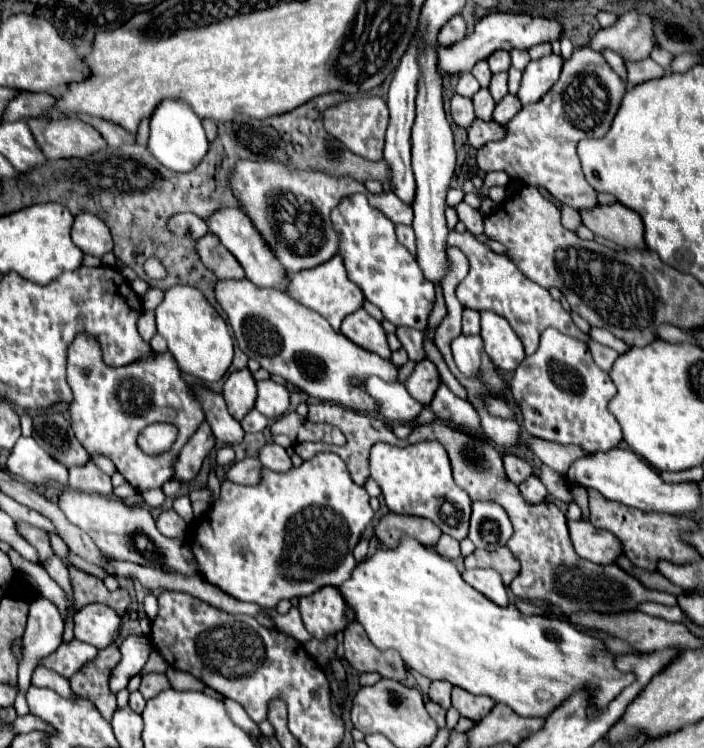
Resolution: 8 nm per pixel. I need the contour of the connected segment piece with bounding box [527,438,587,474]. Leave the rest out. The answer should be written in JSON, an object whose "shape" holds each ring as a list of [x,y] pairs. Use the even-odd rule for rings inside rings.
{"shape":[[[529,438],[527,446],[537,454],[537,458],[545,466],[553,468],[559,474],[567,474],[569,464],[573,464],[573,460],[587,456],[587,452],[583,448],[565,446],[565,444],[557,444],[557,442],[549,442],[549,440],[541,440],[541,438]]]}

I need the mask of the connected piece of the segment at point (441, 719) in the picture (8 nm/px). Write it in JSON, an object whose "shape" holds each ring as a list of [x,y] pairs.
{"shape":[[[425,700],[425,706],[427,706],[427,712],[435,718],[435,722],[441,726],[441,728],[445,728],[445,714],[447,714],[447,710],[445,708],[441,708],[437,702],[433,702],[433,700]]]}

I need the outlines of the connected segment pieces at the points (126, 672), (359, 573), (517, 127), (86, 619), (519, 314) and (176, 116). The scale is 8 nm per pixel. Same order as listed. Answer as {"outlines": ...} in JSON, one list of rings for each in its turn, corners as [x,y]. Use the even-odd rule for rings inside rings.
{"outlines":[[[[127,636],[121,646],[121,660],[117,668],[113,668],[113,674],[109,676],[109,688],[113,694],[123,690],[127,682],[139,674],[143,664],[147,662],[149,654],[153,652],[153,646],[149,646],[147,636]]],[[[405,536],[393,550],[377,550],[369,560],[355,566],[351,578],[341,584],[345,602],[355,610],[357,620],[363,624],[371,642],[381,648],[393,648],[401,654],[407,666],[415,668],[431,680],[447,680],[471,694],[483,694],[513,708],[519,716],[547,718],[557,706],[577,690],[589,690],[589,716],[603,710],[613,698],[621,694],[637,676],[621,672],[615,666],[617,656],[605,646],[603,640],[577,630],[565,616],[523,614],[515,604],[501,608],[469,588],[461,578],[455,564],[437,554],[433,548],[419,544]]],[[[589,44],[575,48],[573,56],[565,60],[557,84],[537,104],[527,104],[517,112],[517,116],[507,124],[507,136],[503,140],[479,148],[479,168],[485,172],[505,170],[513,180],[527,186],[541,186],[561,204],[577,210],[599,206],[597,192],[581,172],[577,142],[607,134],[625,92],[627,82],[599,52],[593,52]]],[[[87,604],[75,616],[75,636],[97,648],[107,648],[121,626],[121,616],[105,604]]],[[[451,230],[449,232],[449,246],[459,246],[471,262],[471,270],[469,270],[467,278],[461,282],[461,288],[457,288],[459,302],[465,308],[491,310],[491,312],[507,318],[507,322],[511,324],[515,334],[521,338],[527,354],[533,354],[537,350],[539,336],[549,326],[557,328],[559,332],[563,332],[567,336],[589,342],[589,336],[583,334],[573,324],[571,314],[565,312],[563,306],[557,300],[553,300],[545,288],[541,288],[539,284],[533,284],[533,280],[529,280],[523,272],[519,272],[519,268],[507,256],[493,252],[487,244],[479,242],[469,230],[465,230],[465,232]]],[[[163,100],[151,116],[151,136],[147,144],[149,152],[167,168],[175,172],[191,172],[205,158],[209,150],[209,140],[205,136],[201,120],[181,100]]]]}

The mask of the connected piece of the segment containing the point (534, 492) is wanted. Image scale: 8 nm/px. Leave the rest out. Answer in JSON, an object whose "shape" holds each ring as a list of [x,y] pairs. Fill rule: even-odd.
{"shape":[[[535,474],[529,476],[525,482],[521,482],[519,490],[521,490],[521,496],[525,498],[525,502],[529,502],[529,504],[539,504],[547,496],[545,486],[541,484],[541,480]]]}

